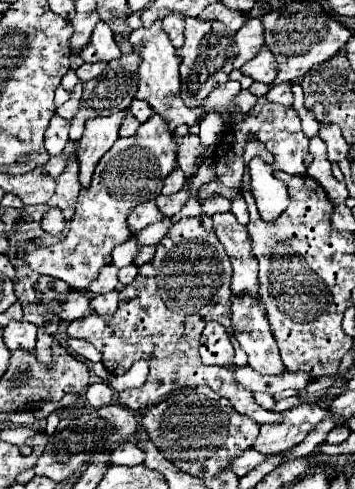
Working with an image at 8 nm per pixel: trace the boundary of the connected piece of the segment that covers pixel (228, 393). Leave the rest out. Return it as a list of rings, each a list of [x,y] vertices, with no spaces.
[[[204,216],[204,218],[182,218],[180,222],[176,222],[172,226],[172,230],[168,232],[168,236],[164,236],[158,244],[156,244],[156,256],[152,262],[144,264],[138,268],[138,276],[134,278],[134,282],[130,286],[126,286],[120,292],[120,306],[140,306],[136,310],[140,310],[140,318],[138,318],[138,338],[136,336],[128,336],[124,338],[124,330],[118,334],[118,330],[114,330],[114,334],[110,334],[110,318],[100,318],[100,316],[84,316],[76,322],[72,322],[68,326],[68,336],[70,338],[82,338],[86,342],[90,342],[92,346],[96,346],[102,352],[102,362],[106,366],[108,372],[112,372],[114,376],[122,376],[128,372],[128,368],[136,362],[136,360],[146,360],[150,364],[150,372],[148,378],[144,382],[144,386],[140,388],[128,388],[124,392],[118,394],[118,400],[122,406],[128,406],[130,410],[142,410],[148,408],[156,402],[160,402],[166,394],[170,394],[176,388],[196,388],[196,386],[210,386],[214,392],[218,392],[220,396],[228,398],[232,408],[238,414],[244,414],[252,420],[256,420],[258,424],[264,422],[280,422],[282,414],[280,412],[270,412],[264,410],[262,406],[258,406],[252,398],[252,392],[246,390],[244,386],[240,386],[240,382],[234,378],[234,372],[230,368],[224,366],[204,366],[200,362],[198,356],[198,340],[200,334],[206,326],[206,322],[214,320],[220,322],[224,328],[230,328],[230,316],[232,316],[232,290],[230,290],[230,278],[232,278],[232,266],[230,260],[226,256],[224,246],[220,244],[220,240],[216,238],[214,230],[212,230],[212,218]]]

